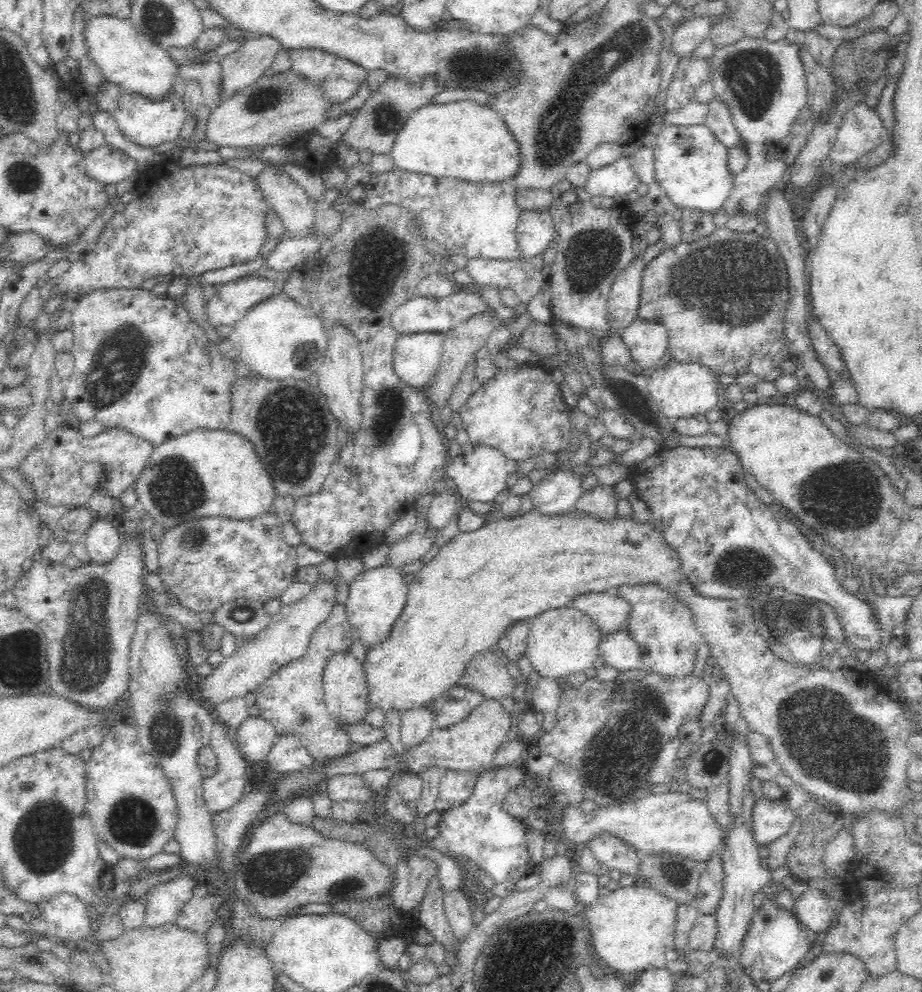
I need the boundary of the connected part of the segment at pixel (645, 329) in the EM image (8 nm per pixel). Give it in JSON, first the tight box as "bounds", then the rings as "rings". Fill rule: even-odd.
{"bounds":[621,317,670,369],"rings":[[[637,317],[621,335],[642,369],[655,368],[668,358],[670,335],[662,321]]]}

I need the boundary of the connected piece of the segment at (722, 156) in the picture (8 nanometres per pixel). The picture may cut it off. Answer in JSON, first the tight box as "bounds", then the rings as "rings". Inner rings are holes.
{"bounds":[652,122,736,215],"rings":[[[705,122],[690,125],[665,124],[655,136],[652,149],[655,156],[655,179],[660,182],[662,190],[677,208],[699,209],[712,215],[722,212],[724,202],[736,186],[736,174],[732,174],[728,166],[727,145],[711,131],[710,125]]]}

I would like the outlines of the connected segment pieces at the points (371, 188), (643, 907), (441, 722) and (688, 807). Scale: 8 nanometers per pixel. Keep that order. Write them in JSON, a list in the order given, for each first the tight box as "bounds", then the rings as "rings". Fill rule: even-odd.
[{"bounds":[360,168,522,260],"rings":[[[394,168],[390,172],[374,173],[364,186],[366,193],[360,209],[376,209],[385,203],[400,202],[416,210],[423,218],[423,229],[434,245],[443,245],[455,255],[472,260],[514,260],[522,257],[518,245],[517,225],[520,210],[510,184],[470,183],[448,177],[434,177]]]},{"bounds":[585,882,679,973],"rings":[[[644,882],[621,886],[608,891],[606,895],[586,905],[585,916],[591,931],[592,944],[600,958],[609,965],[610,970],[618,973],[634,971],[652,965],[667,965],[664,954],[674,946],[675,926],[679,904],[672,897]]]},{"bounds":[430,687,485,728],"rings":[[[450,687],[445,691],[444,695],[432,700],[430,706],[433,709],[435,717],[435,728],[445,728],[458,721],[463,720],[476,705],[485,700],[485,697],[477,691],[466,689],[460,698],[454,698],[452,692],[455,687]]]},{"bounds":[561,790,725,862],"rings":[[[652,790],[642,800],[634,799],[634,802],[624,802],[612,808],[599,808],[590,816],[584,816],[574,805],[570,805],[562,819],[564,833],[561,839],[572,846],[586,843],[596,832],[608,830],[644,852],[669,851],[707,862],[719,852],[725,840],[723,824],[712,816],[708,800],[692,798],[679,790]]]}]

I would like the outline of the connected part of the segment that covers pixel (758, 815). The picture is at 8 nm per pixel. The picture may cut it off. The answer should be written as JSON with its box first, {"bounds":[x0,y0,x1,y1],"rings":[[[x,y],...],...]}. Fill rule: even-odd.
{"bounds":[752,796,796,848],"rings":[[[759,796],[752,811],[752,825],[759,844],[765,848],[788,832],[795,815],[796,811],[790,806]]]}

